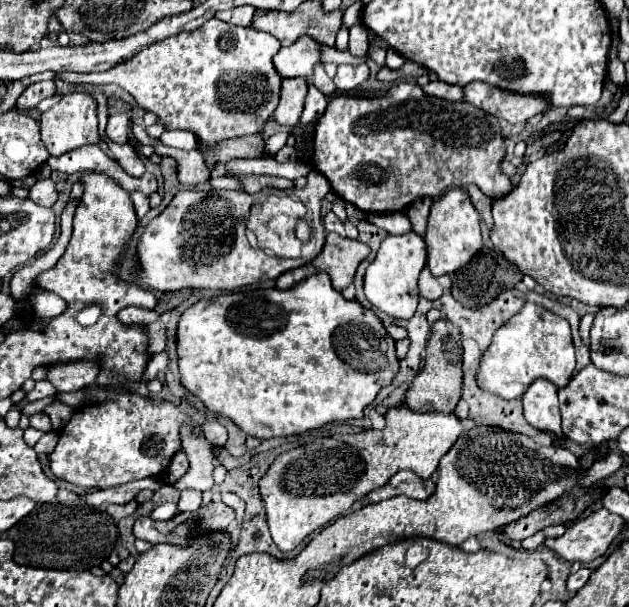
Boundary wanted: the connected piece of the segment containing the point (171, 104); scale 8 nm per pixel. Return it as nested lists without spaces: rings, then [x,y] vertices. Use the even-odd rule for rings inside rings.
[[[212,18],[198,30],[182,32],[162,42],[156,42],[154,46],[148,46],[146,50],[130,58],[130,62],[114,66],[114,70],[94,74],[64,72],[60,74],[60,80],[72,84],[118,84],[136,98],[138,106],[158,114],[158,122],[166,124],[168,130],[192,130],[204,144],[214,146],[226,138],[262,132],[280,98],[282,78],[278,76],[272,64],[272,56],[278,52],[278,48],[280,42],[272,34],[258,32],[250,26],[230,26],[228,22]]]

